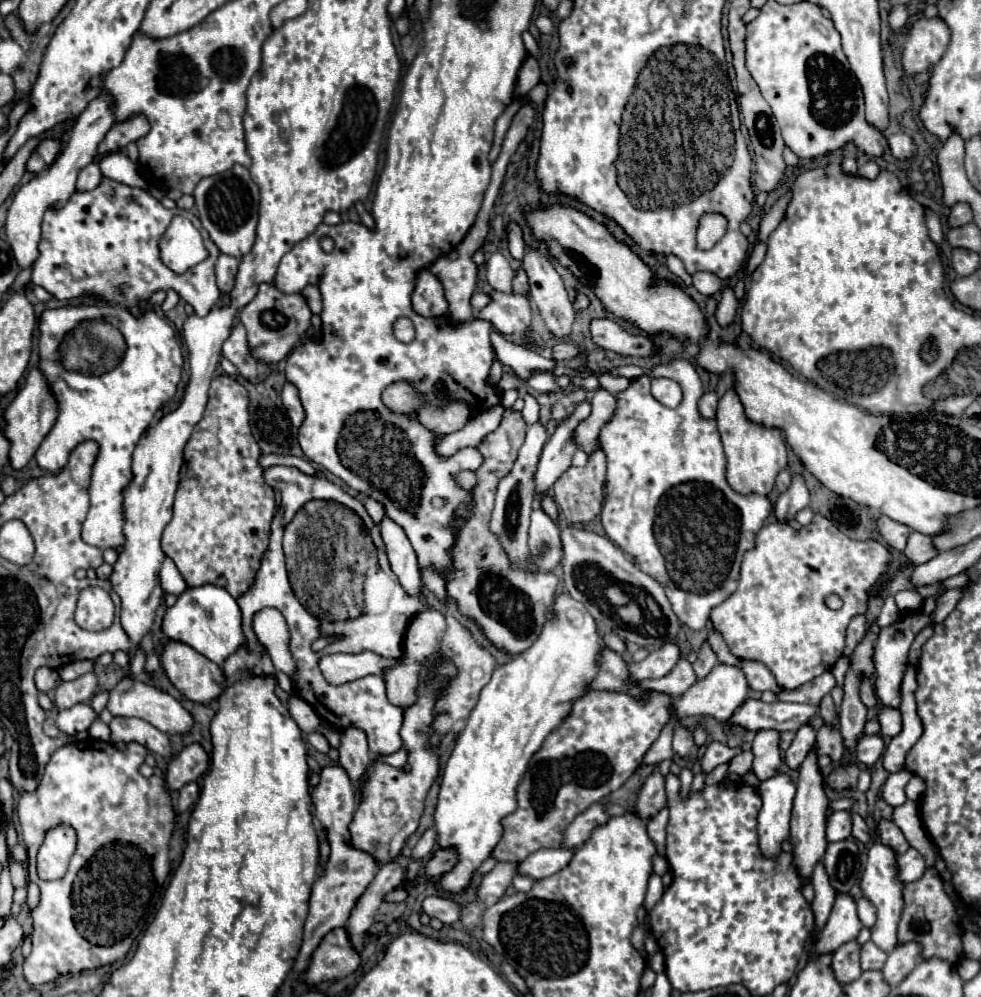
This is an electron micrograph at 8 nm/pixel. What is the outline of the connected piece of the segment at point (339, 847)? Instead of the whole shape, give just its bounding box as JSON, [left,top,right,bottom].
[293,766,381,976]

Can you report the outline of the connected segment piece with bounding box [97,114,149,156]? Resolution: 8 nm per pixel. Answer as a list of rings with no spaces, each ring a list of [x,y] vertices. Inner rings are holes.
[[[133,114],[131,118],[113,124],[113,128],[107,132],[107,136],[103,138],[103,142],[97,148],[99,156],[105,156],[109,152],[117,152],[121,148],[125,148],[129,142],[139,140],[141,136],[145,136],[149,132],[149,122],[147,116],[143,114]]]

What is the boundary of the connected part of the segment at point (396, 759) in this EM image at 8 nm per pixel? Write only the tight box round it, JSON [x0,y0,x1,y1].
[377,748,409,772]

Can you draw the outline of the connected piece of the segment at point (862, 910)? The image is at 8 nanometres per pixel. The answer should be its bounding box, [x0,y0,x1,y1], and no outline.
[857,896,875,928]

